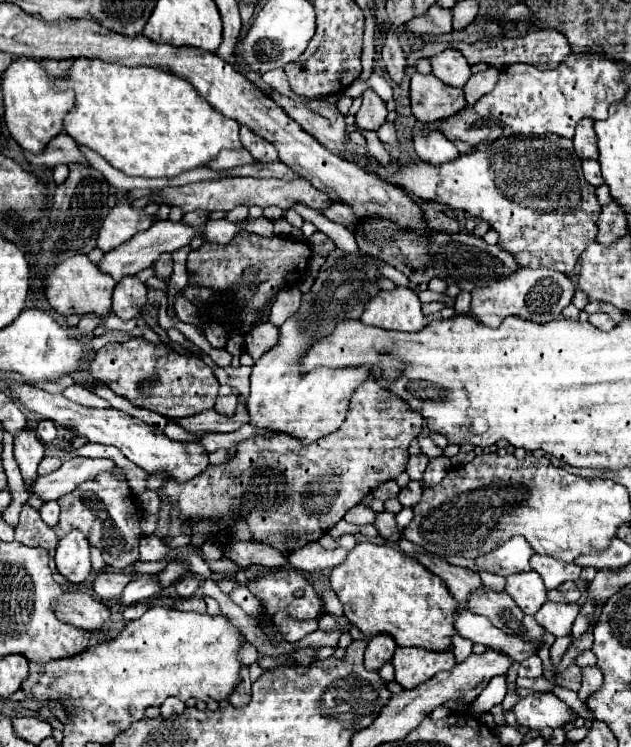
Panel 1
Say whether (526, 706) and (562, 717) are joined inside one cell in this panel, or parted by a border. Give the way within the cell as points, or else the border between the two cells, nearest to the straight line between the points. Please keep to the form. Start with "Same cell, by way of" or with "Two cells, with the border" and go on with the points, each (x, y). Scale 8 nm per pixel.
Same cell, by way of (541, 718)

